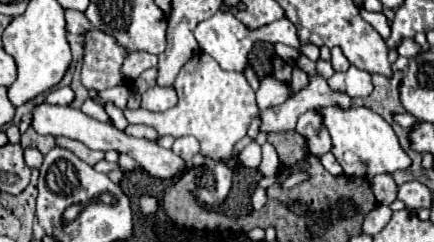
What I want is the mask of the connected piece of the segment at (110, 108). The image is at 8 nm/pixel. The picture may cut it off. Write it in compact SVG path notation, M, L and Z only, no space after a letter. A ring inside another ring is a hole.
M108 101L104 107L106 107L106 113L110 115L112 123L114 123L118 129L126 129L128 121L126 121L126 117L124 117L124 111L122 111L122 109L118 109L112 101Z

